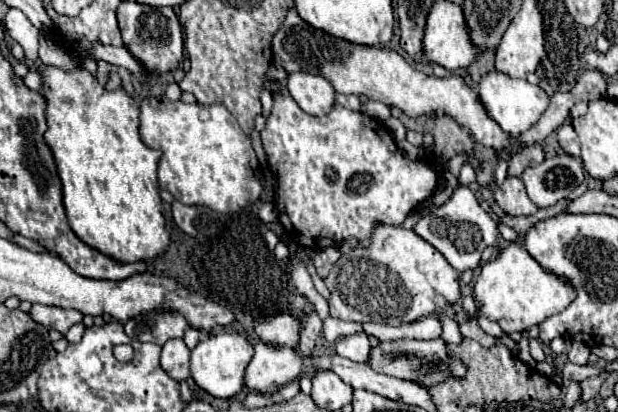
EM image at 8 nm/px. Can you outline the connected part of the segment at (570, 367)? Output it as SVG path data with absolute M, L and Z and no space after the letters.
M566 363L566 365L562 367L562 377L564 377L564 379L570 379L570 381L584 381L584 379L596 377L596 375L600 375L600 373L602 373L602 369L592 367L592 365L580 367L580 365L574 365L574 363Z

